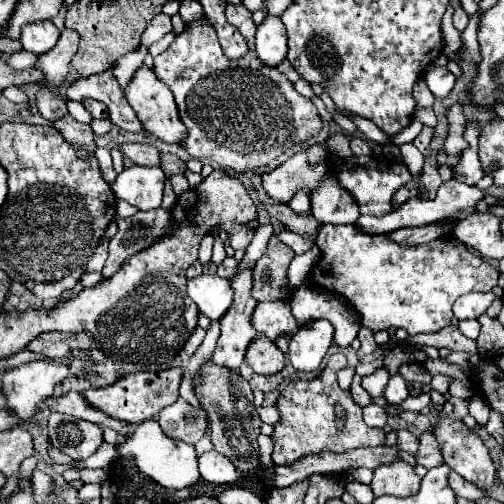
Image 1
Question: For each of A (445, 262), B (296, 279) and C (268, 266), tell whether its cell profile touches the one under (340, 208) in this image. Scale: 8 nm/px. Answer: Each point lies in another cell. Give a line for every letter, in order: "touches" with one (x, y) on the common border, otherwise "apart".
A: touches (337, 224)
B: apart
C: apart

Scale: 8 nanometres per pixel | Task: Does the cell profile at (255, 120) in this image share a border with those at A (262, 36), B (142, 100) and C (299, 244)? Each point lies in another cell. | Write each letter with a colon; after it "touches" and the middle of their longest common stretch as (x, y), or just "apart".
A: touches (257, 54)
B: touches (175, 103)
C: apart

